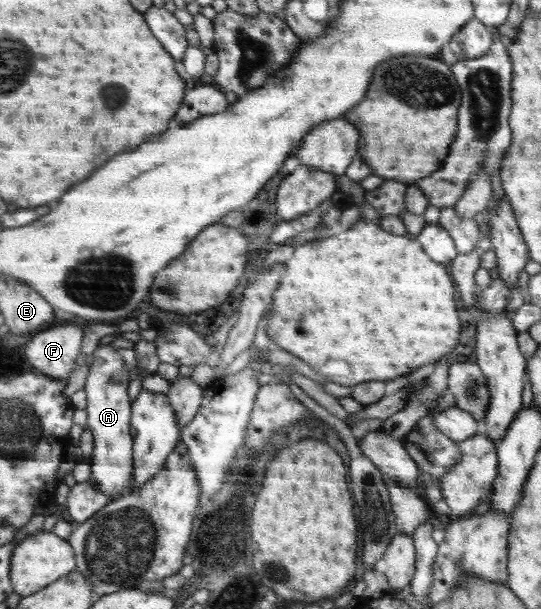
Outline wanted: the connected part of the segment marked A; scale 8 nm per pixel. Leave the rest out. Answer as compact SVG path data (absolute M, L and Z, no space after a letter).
M98 345L93 352L94 363L84 385L86 392L87 427L92 431L94 449L90 460L90 483L112 498L122 496L132 477L132 434L130 434L130 369L124 364L118 349L110 345Z

